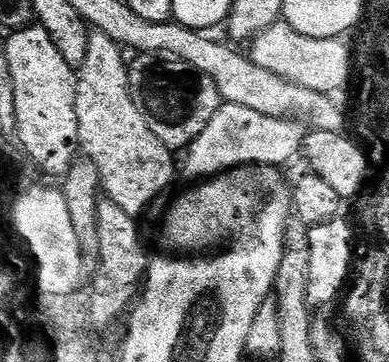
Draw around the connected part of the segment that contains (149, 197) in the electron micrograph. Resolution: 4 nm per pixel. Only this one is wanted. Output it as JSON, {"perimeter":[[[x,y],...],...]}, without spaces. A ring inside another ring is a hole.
{"perimeter":[[[93,32],[88,38],[88,58],[85,59],[82,66],[82,72],[79,74],[76,83],[76,110],[78,111],[78,127],[80,128],[80,149],[88,152],[87,160],[91,164],[98,167],[98,175],[100,176],[100,188],[107,200],[118,203],[118,207],[122,207],[122,211],[126,211],[131,217],[139,218],[140,213],[144,213],[152,205],[152,200],[167,187],[172,181],[172,176],[178,173],[178,161],[175,161],[173,150],[162,143],[162,139],[158,139],[158,135],[154,135],[154,131],[150,131],[150,123],[144,117],[139,107],[134,103],[132,98],[132,88],[128,82],[129,62],[124,62],[125,50],[114,39],[110,39],[104,33]]]}

